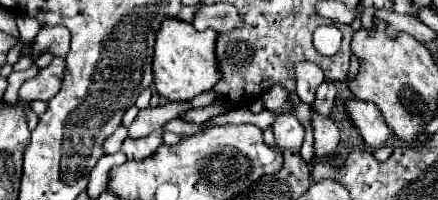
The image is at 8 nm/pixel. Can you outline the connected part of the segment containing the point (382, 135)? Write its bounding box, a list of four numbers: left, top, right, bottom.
[345,98,391,148]

